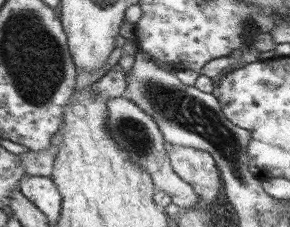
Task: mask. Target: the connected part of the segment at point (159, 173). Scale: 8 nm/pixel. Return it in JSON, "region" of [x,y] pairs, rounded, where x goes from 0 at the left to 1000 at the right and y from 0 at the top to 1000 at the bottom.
{"region":[[[383,432],[372,441],[369,467],[376,480],[372,555],[379,559],[379,595],[428,648],[434,674],[455,687],[462,718],[486,722],[490,740],[517,758],[531,815],[545,819],[545,841],[572,850],[590,872],[590,890],[624,921],[666,912],[690,890],[690,868],[669,846],[662,819],[634,802],[593,749],[586,696],[566,656],[569,608],[531,524],[438,432]]]}

